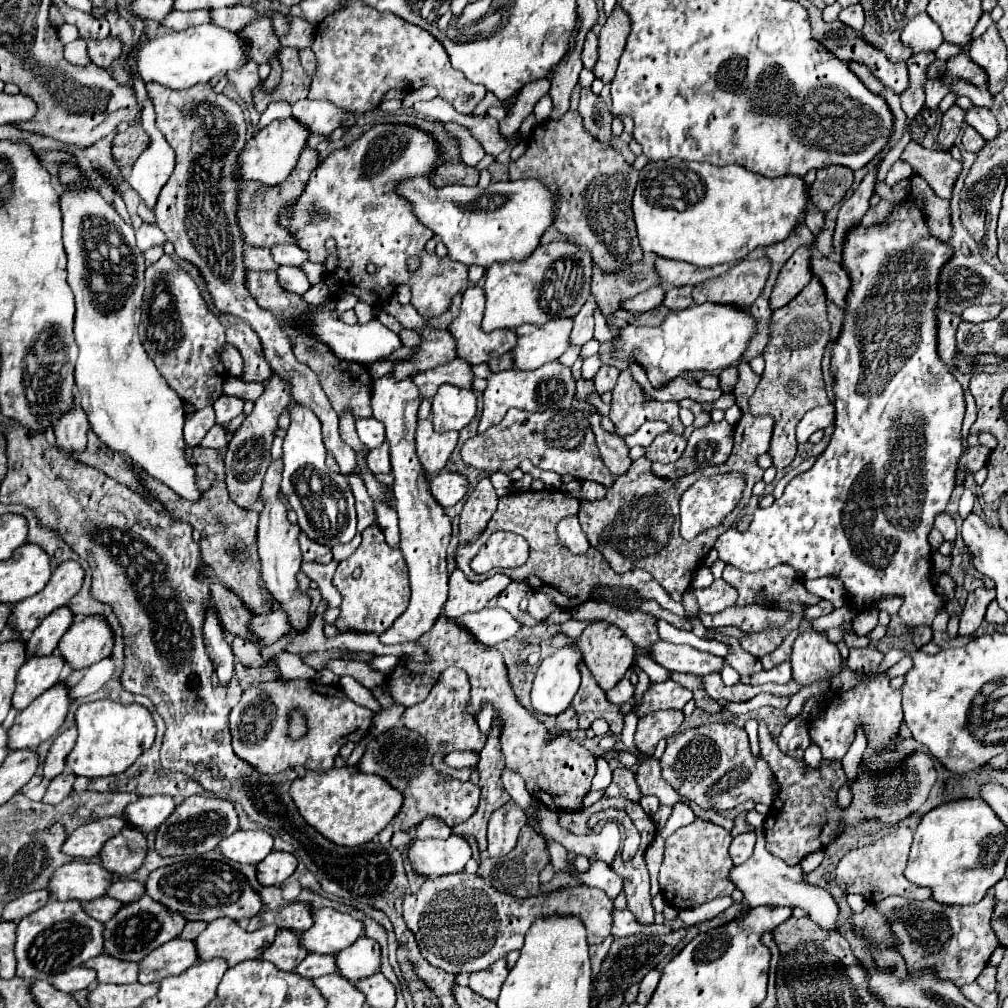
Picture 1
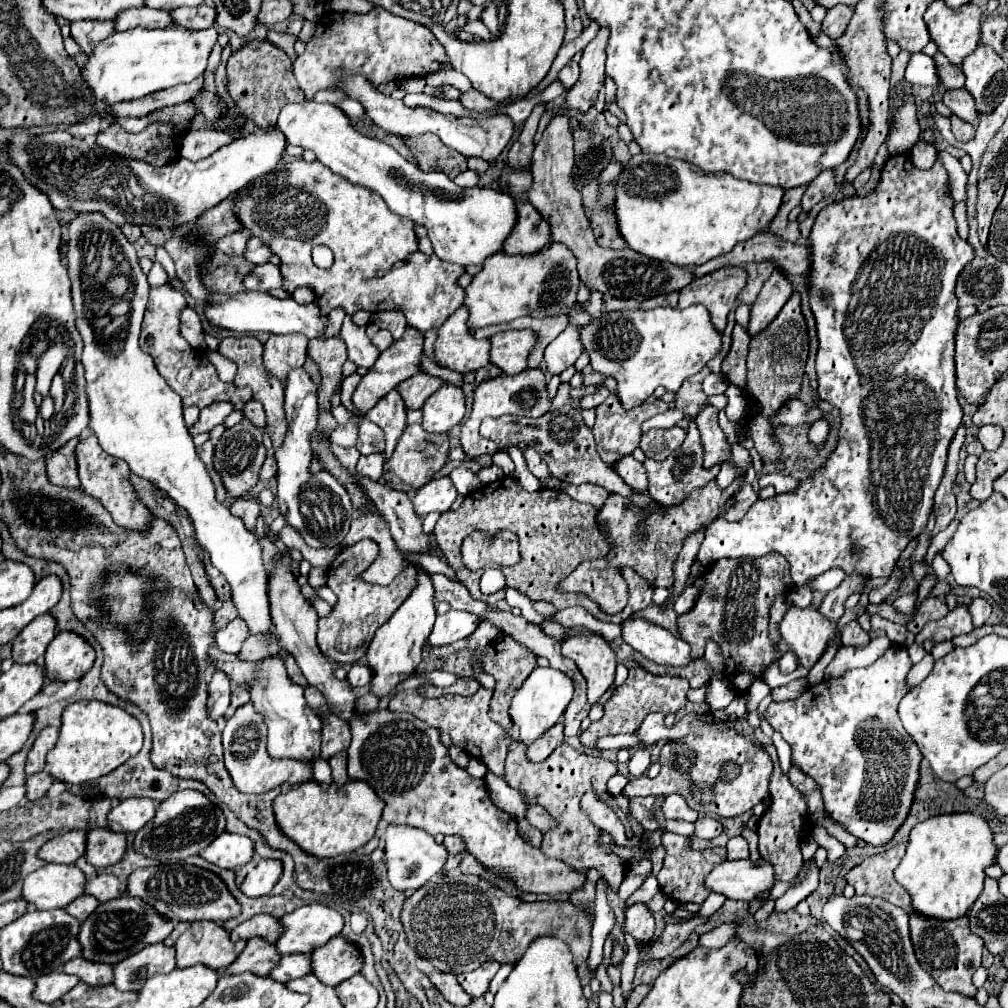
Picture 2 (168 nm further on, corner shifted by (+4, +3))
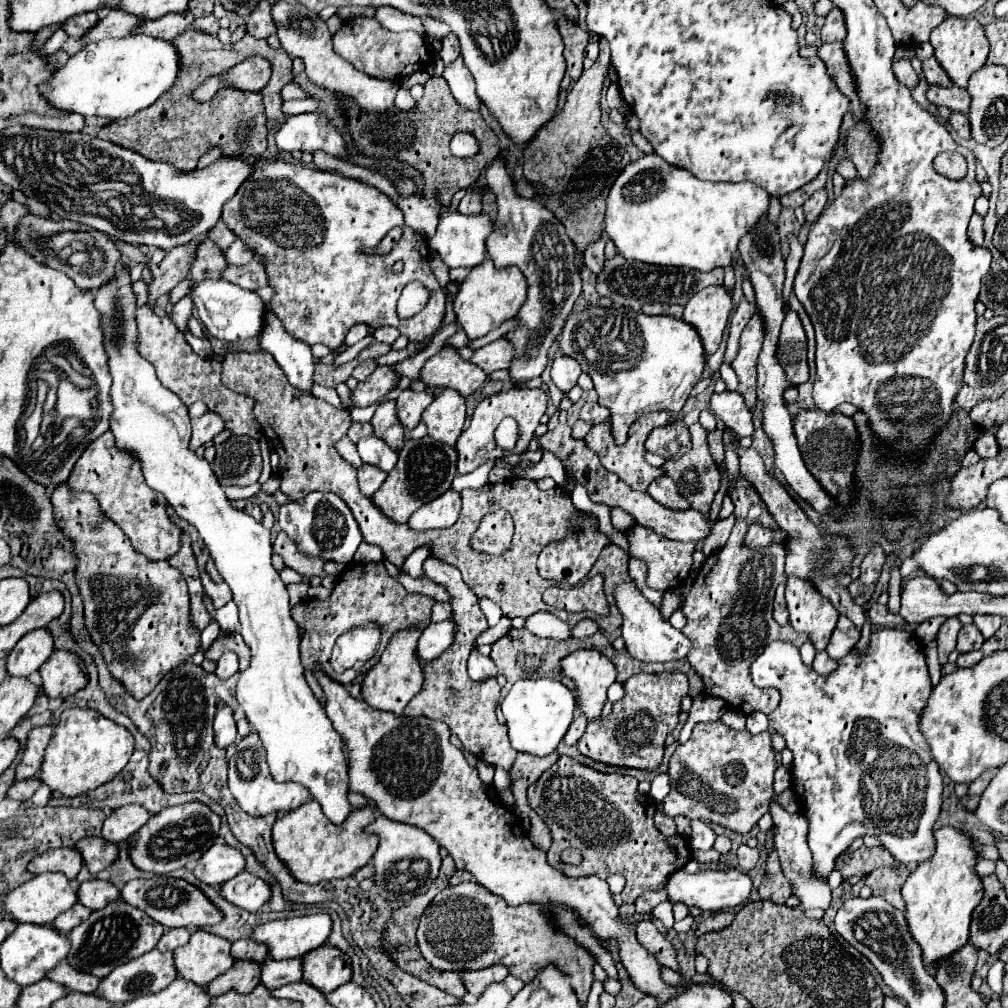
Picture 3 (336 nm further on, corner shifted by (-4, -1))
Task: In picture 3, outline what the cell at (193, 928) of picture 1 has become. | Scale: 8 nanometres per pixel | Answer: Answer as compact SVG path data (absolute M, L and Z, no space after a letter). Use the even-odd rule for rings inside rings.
M166 928L162 938L158 940L156 948L166 952L166 950L174 950L178 946L184 946L190 940L190 930L188 928Z

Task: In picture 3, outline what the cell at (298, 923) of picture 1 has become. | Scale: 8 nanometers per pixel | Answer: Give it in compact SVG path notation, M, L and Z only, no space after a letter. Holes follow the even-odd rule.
M242 938L232 944L232 958L234 960L252 960L252 962L264 962L264 946L256 946L256 942L248 942L248 938Z

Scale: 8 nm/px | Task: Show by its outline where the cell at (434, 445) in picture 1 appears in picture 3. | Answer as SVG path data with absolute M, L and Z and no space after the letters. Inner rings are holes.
M430 436L422 440L406 440L400 450L398 464L388 472L382 488L372 496L374 506L388 516L394 524L404 524L420 506L432 502L440 494L450 490L452 478L456 474L456 450L444 442L436 442Z

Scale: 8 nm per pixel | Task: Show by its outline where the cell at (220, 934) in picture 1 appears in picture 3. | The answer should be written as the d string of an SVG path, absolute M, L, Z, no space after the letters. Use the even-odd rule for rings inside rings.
M196 930L186 946L174 950L176 974L198 986L206 986L232 964L230 942L204 930Z

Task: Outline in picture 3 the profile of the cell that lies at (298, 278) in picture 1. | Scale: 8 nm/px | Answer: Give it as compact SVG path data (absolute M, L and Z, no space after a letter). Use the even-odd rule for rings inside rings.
M252 260L244 266L226 266L222 272L222 278L232 284L238 284L240 288L246 288L246 290L256 290L262 286L268 286L266 270L258 260Z

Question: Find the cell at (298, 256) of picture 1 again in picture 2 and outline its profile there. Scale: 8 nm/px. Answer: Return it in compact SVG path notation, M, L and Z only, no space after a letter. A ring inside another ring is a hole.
M252 236L250 240L248 240L248 246L246 246L246 258L250 260L250 262L254 262L254 264L266 264L268 260L270 260L270 256L272 256L272 250L270 250L270 246L266 246L260 238L256 238L256 236Z

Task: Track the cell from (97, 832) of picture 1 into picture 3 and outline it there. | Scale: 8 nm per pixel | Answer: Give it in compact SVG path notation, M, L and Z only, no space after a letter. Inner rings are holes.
M56 848L48 850L30 860L28 872L42 874L42 872L62 872L66 878L74 880L82 868L82 858L74 848Z

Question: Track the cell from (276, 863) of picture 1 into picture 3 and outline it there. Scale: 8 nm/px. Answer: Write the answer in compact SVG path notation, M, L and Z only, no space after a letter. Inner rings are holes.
M240 872L220 886L220 896L238 908L258 912L270 900L270 886L248 872Z

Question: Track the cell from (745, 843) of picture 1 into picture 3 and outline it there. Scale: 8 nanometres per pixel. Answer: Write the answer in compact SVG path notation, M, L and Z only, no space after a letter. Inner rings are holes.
M742 844L736 854L738 854L738 866L744 872L750 872L758 864L758 850L756 848L750 848L750 846Z

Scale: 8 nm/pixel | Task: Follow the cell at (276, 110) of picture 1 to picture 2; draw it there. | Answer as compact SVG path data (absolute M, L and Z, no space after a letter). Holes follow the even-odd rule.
M188 130L180 140L180 156L188 160L200 160L210 156L220 146L232 142L242 130Z

